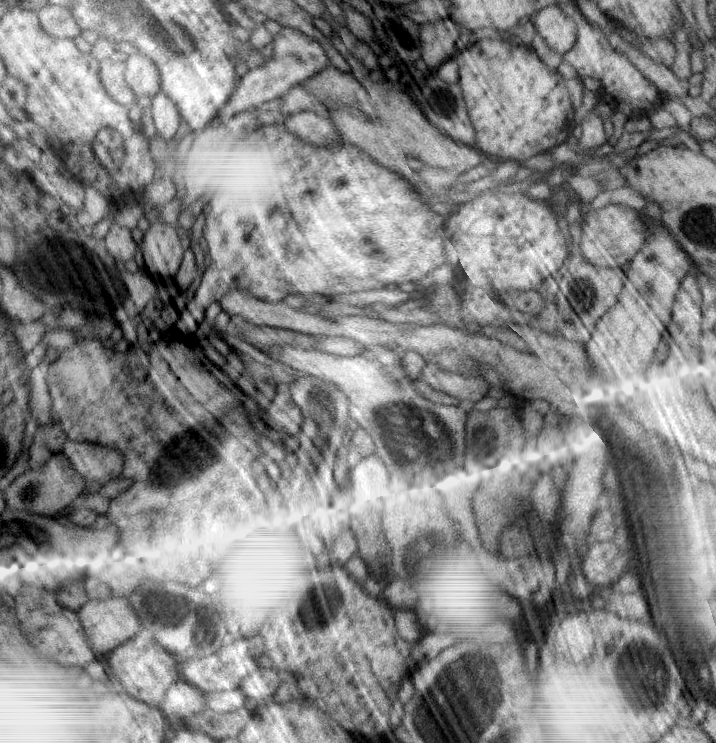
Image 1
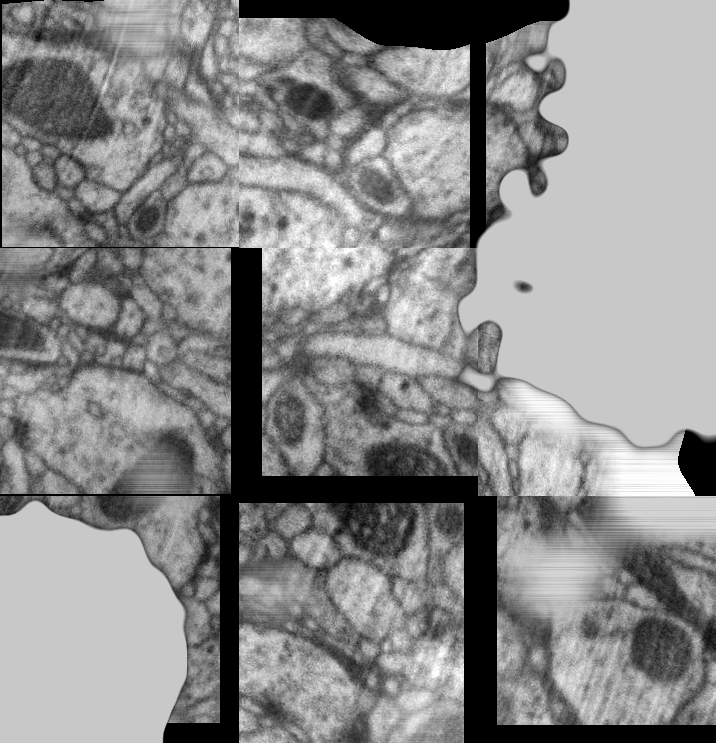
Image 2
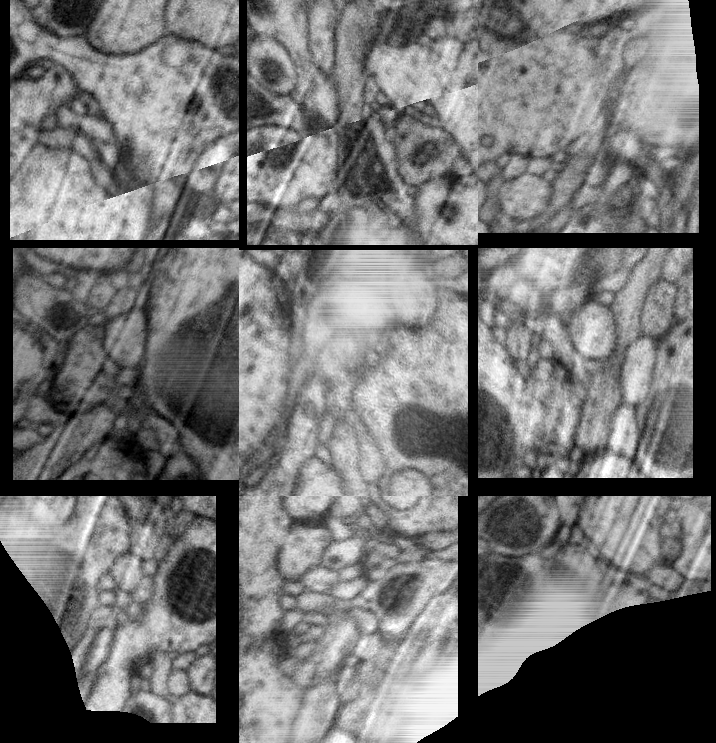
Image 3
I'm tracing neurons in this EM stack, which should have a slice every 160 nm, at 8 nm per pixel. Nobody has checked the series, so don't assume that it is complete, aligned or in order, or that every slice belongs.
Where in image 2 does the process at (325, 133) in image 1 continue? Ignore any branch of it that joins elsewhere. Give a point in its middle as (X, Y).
(207, 168)

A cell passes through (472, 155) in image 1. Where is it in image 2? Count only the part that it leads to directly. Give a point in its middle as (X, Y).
(293, 175)

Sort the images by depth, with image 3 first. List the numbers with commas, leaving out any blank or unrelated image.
3, 2, 1

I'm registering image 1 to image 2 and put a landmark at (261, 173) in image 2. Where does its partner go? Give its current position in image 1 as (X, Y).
(375, 129)

